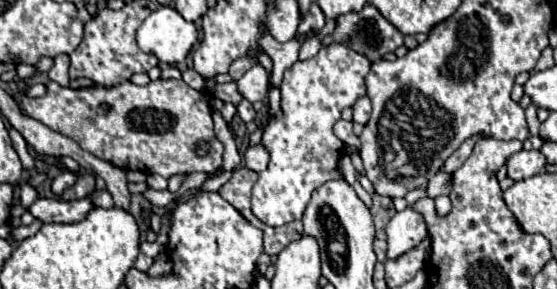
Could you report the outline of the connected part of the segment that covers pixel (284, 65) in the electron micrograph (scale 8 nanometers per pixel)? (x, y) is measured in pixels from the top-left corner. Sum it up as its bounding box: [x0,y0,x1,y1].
[259,34,305,88]

